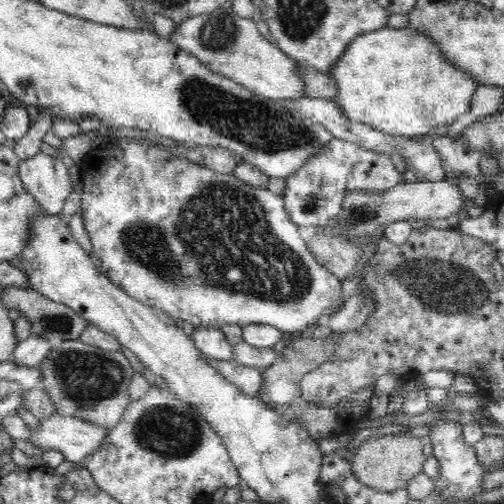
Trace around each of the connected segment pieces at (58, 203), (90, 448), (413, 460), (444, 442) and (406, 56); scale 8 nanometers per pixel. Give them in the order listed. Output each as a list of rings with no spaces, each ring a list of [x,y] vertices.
[[[38,152],[36,156],[19,164],[19,176],[28,192],[36,199],[36,204],[48,216],[54,218],[61,215],[66,198],[73,192],[68,168],[57,158]]]
[[[58,413],[52,416],[38,417],[37,428],[31,428],[27,442],[41,450],[58,450],[65,460],[80,463],[88,454],[92,454],[108,435],[109,430],[94,424]]]
[[[385,435],[367,439],[354,452],[351,460],[354,474],[368,487],[384,492],[406,489],[414,476],[423,472],[427,459],[421,438],[407,435]]]
[[[439,417],[434,424],[427,423],[426,426],[430,428],[426,438],[430,439],[433,455],[440,461],[441,466],[440,478],[435,482],[435,490],[438,491],[440,501],[468,500],[474,498],[478,492],[482,492],[480,480],[488,470],[484,470],[484,467],[476,461],[474,447],[466,444],[463,434],[464,423]]]
[[[384,27],[354,36],[344,48],[344,54],[328,68],[328,77],[336,83],[336,96],[332,101],[338,105],[342,115],[352,122],[366,124],[375,131],[397,139],[415,139],[433,132],[440,124],[454,122],[466,112],[472,94],[479,85],[468,73],[456,69],[438,51],[436,43],[414,29],[406,27],[391,29]]]

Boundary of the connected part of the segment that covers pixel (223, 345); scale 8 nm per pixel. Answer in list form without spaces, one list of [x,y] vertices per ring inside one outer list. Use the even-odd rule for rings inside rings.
[[[202,327],[193,332],[194,346],[200,353],[220,361],[232,362],[233,345],[225,338],[221,329]]]

